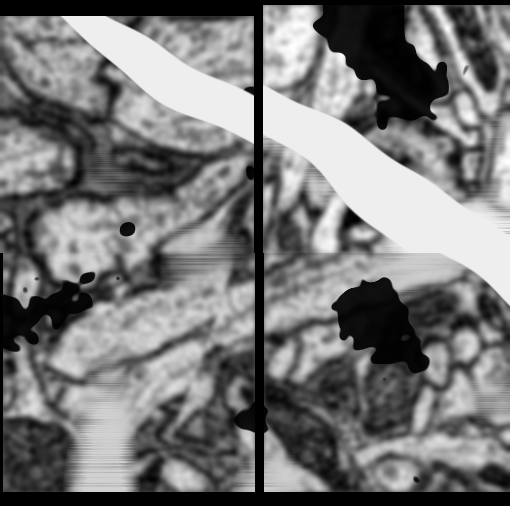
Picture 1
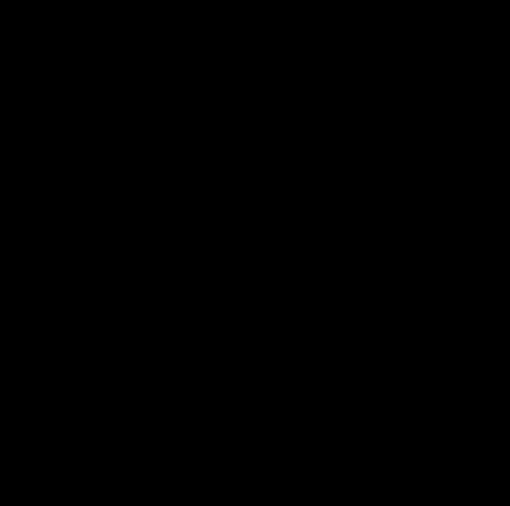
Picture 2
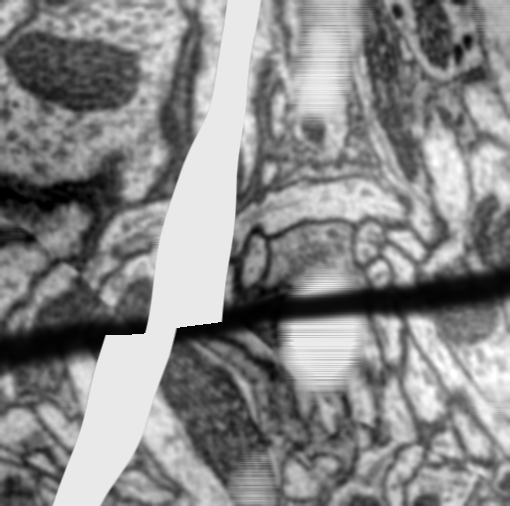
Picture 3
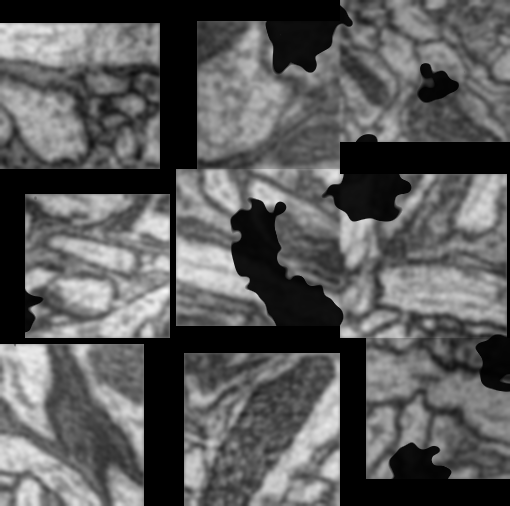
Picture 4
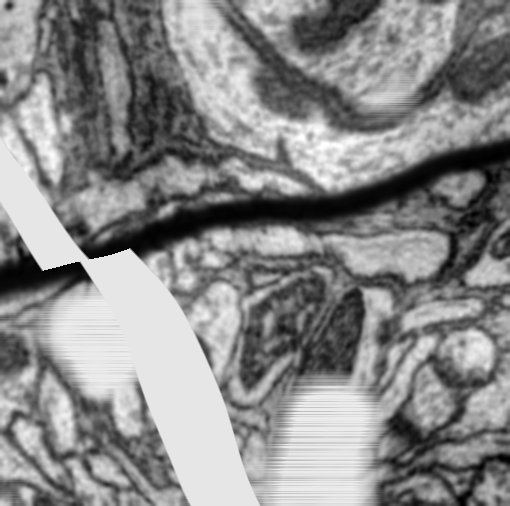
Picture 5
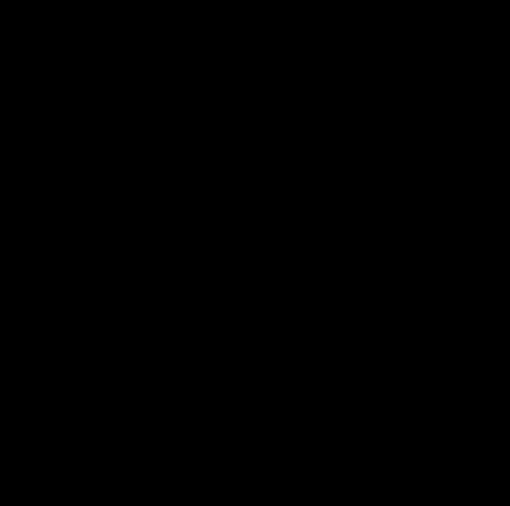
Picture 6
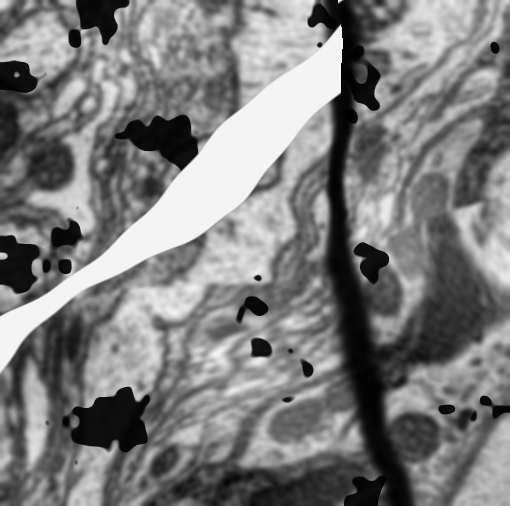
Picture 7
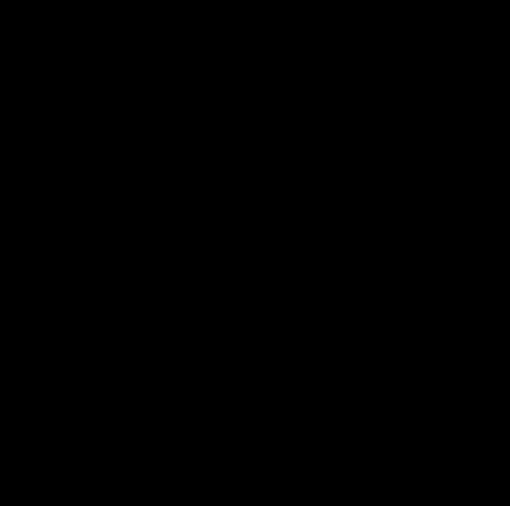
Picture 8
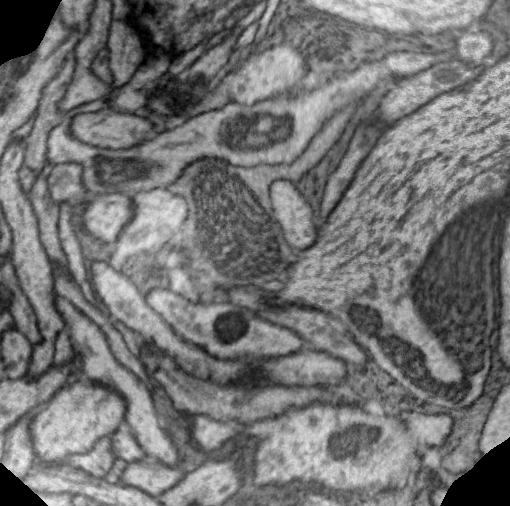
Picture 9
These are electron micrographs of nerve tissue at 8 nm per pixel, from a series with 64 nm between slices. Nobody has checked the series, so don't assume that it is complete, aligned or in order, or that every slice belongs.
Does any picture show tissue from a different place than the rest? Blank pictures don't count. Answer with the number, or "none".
7

